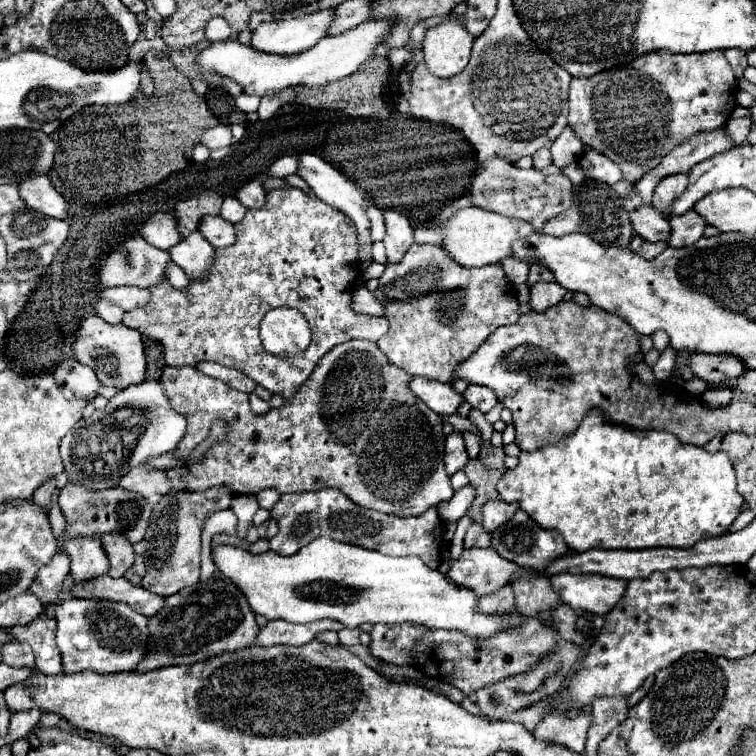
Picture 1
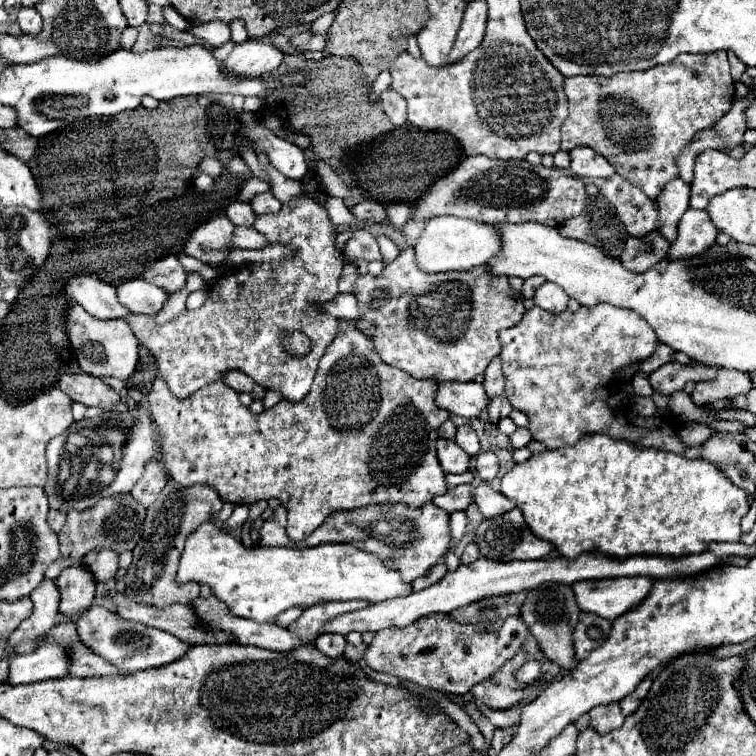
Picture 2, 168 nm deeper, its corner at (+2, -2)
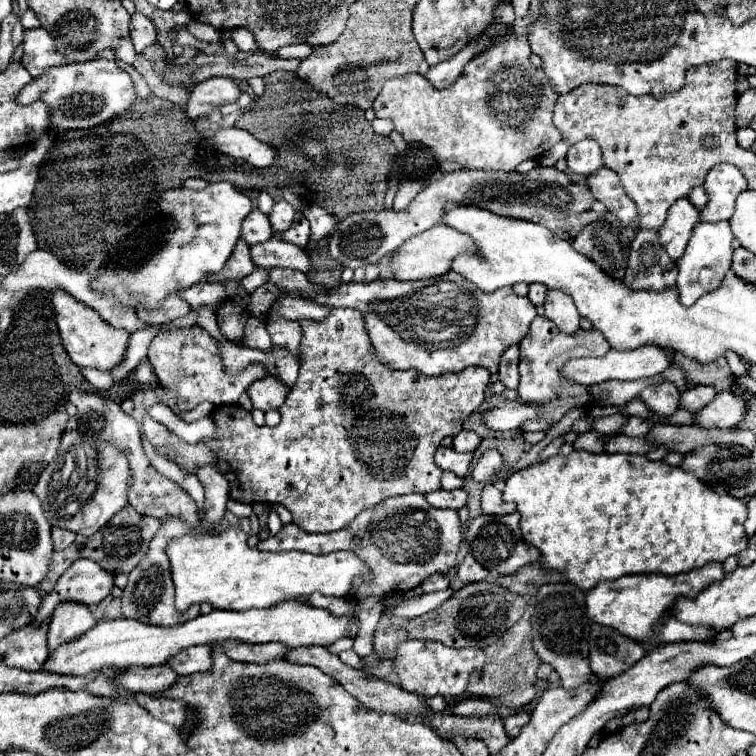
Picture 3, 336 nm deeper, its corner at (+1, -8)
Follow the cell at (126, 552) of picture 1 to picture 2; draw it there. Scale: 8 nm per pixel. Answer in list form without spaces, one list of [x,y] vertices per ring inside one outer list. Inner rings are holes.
[[[99,550],[99,552],[89,552],[81,558],[83,566],[89,568],[89,572],[93,574],[93,578],[97,582],[105,582],[105,580],[111,580],[115,578],[119,566],[117,566],[117,560],[119,556],[113,554],[111,550]]]

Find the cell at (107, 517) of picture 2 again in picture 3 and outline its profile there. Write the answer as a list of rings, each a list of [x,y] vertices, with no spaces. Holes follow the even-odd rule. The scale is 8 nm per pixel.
[[[130,506],[122,508],[118,514],[112,516],[110,524],[106,528],[102,528],[100,532],[96,532],[94,536],[88,536],[88,538],[86,536],[76,536],[76,542],[70,544],[70,548],[66,548],[62,552],[56,552],[56,556],[52,556],[48,578],[46,578],[46,582],[44,580],[40,582],[40,588],[44,592],[50,592],[54,588],[54,582],[72,566],[72,562],[76,562],[80,558],[92,558],[94,562],[98,562],[108,572],[128,574],[142,560],[142,556],[146,554],[148,542],[156,534],[158,524],[160,524],[158,518],[142,516],[142,514],[134,512],[134,508],[130,508]]]

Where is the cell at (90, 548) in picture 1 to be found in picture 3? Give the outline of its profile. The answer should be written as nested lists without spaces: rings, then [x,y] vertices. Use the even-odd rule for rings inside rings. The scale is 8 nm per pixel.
[[[70,602],[58,604],[58,608],[52,614],[52,624],[48,634],[50,650],[82,636],[94,624],[96,624],[96,618],[92,616],[90,608],[86,608],[84,604],[70,604]]]

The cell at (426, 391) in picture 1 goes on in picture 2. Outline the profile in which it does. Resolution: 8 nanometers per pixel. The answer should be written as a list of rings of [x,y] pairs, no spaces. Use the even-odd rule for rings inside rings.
[[[443,382],[437,390],[437,406],[449,410],[451,414],[459,414],[459,416],[465,416],[465,418],[479,418],[481,412],[487,412],[489,398],[485,394],[483,384],[477,384],[477,382],[465,382],[465,384],[461,384],[461,382]]]

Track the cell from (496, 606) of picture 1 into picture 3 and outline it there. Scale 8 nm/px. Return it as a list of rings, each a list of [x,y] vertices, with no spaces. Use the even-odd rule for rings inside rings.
[[[474,582],[464,586],[448,604],[436,612],[418,618],[386,618],[382,616],[374,632],[374,650],[380,660],[392,660],[394,650],[404,640],[436,640],[452,648],[486,648],[494,644],[508,628],[512,628],[524,614],[530,596],[514,594],[494,582]]]

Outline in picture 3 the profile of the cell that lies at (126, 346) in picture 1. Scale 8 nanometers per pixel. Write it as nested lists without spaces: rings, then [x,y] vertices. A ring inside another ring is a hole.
[[[62,290],[50,294],[50,300],[52,300],[52,308],[56,314],[56,322],[58,322],[64,348],[74,364],[78,364],[80,368],[98,368],[98,370],[112,372],[114,366],[118,366],[124,360],[126,346],[130,340],[130,334],[126,330],[118,330],[110,326],[92,308],[86,308],[84,304],[76,302],[70,294]]]

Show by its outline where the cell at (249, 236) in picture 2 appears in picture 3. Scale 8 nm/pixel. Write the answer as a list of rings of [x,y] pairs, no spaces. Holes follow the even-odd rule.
[[[270,238],[262,244],[250,246],[250,254],[256,266],[264,266],[264,268],[280,266],[280,268],[310,272],[310,258],[304,254],[304,250],[278,238]]]

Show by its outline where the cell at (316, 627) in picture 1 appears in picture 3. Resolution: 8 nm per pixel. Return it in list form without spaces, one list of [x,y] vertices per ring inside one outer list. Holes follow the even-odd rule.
[[[452,588],[442,590],[442,592],[416,596],[412,600],[406,600],[406,602],[398,604],[396,608],[384,610],[384,616],[408,616],[408,618],[414,618],[414,616],[420,616],[420,614],[426,614],[426,612],[438,608],[438,604],[442,604],[446,598],[450,598],[450,592],[452,592]]]

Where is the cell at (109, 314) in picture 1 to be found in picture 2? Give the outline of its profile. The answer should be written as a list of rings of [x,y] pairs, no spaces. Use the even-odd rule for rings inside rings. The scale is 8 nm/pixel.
[[[85,274],[71,278],[71,282],[65,284],[63,292],[71,300],[79,302],[91,316],[97,316],[103,320],[125,318],[131,314],[117,300],[117,288],[113,284],[107,284],[103,280],[97,280]]]

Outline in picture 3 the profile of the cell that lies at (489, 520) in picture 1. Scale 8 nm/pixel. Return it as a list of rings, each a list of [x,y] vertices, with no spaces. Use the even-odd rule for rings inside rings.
[[[494,484],[484,486],[480,502],[482,502],[482,512],[484,514],[512,514],[512,512],[516,512],[516,504],[514,502],[504,502],[500,488],[494,486]]]

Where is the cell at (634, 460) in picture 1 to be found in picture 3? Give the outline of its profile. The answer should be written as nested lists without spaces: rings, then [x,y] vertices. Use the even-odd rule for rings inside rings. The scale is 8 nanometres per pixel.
[[[574,450],[568,456],[558,454],[514,472],[504,484],[502,498],[518,504],[522,538],[540,550],[544,568],[560,570],[582,590],[628,574],[680,574],[702,568],[708,562],[724,562],[748,546],[744,532],[746,504],[742,500],[730,494],[716,494],[692,472],[670,466],[664,460],[648,460],[646,456],[638,456],[636,468],[630,454],[590,454],[584,450]]]

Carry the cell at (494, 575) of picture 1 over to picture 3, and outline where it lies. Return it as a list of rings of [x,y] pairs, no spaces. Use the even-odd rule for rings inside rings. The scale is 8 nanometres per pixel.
[[[290,600],[280,602],[274,608],[266,610],[248,610],[248,612],[228,612],[212,610],[206,616],[188,620],[186,624],[176,624],[174,628],[154,628],[152,624],[142,624],[138,620],[102,620],[82,638],[62,644],[48,654],[42,670],[62,674],[62,676],[84,676],[108,666],[126,668],[132,664],[140,666],[160,666],[176,652],[214,640],[240,640],[240,642],[280,642],[284,646],[332,646],[336,640],[344,638],[350,628],[356,624],[356,616],[334,616],[328,610],[310,608],[308,604]]]

